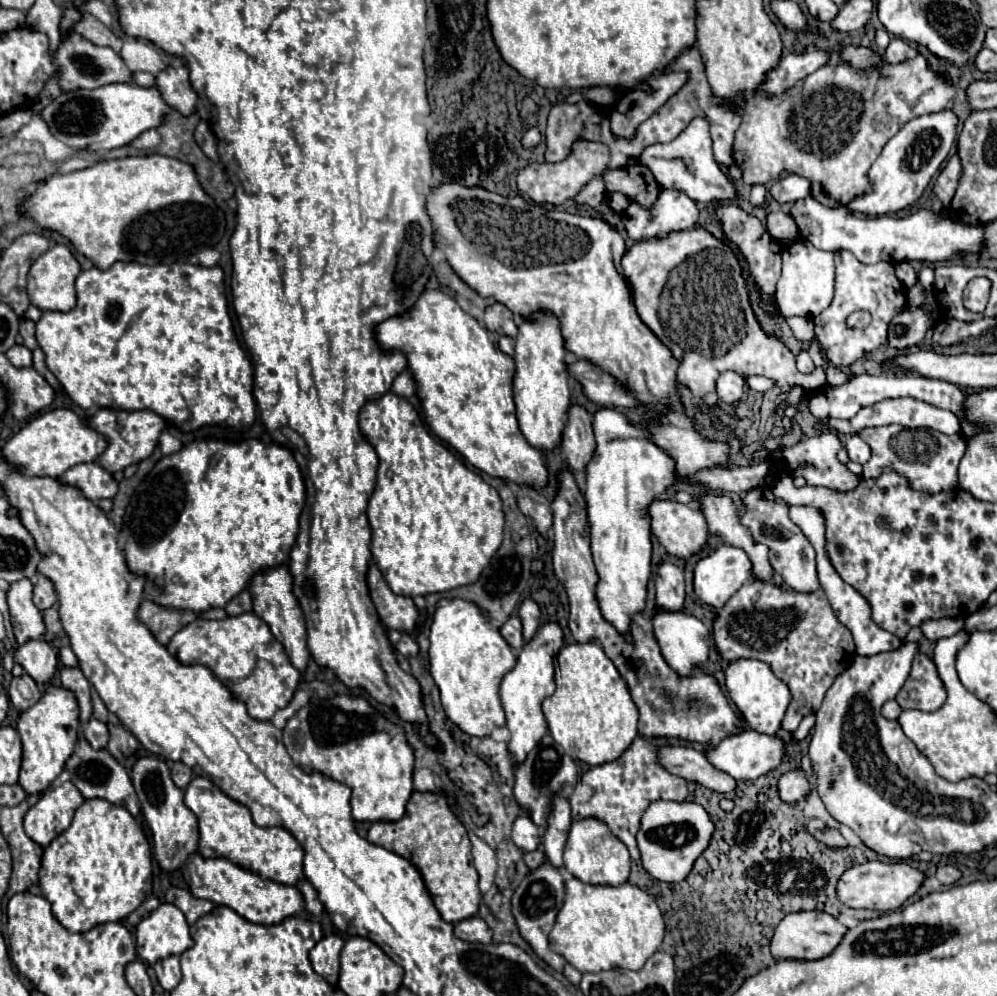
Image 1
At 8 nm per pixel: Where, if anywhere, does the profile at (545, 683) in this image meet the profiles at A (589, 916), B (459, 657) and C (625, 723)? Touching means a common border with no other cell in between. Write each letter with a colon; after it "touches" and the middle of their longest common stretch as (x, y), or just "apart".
A: apart
B: touches (499, 690)
C: touches (553, 691)

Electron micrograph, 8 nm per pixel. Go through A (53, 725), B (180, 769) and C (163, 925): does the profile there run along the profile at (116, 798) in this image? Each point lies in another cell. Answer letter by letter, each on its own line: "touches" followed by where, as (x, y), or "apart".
A: touches (70, 754)
B: apart
C: apart

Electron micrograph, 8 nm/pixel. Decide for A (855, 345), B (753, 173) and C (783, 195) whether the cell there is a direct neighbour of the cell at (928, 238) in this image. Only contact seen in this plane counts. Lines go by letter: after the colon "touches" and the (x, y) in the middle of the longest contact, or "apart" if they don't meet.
A: touches (863, 261)
B: touches (826, 205)
C: touches (799, 199)

